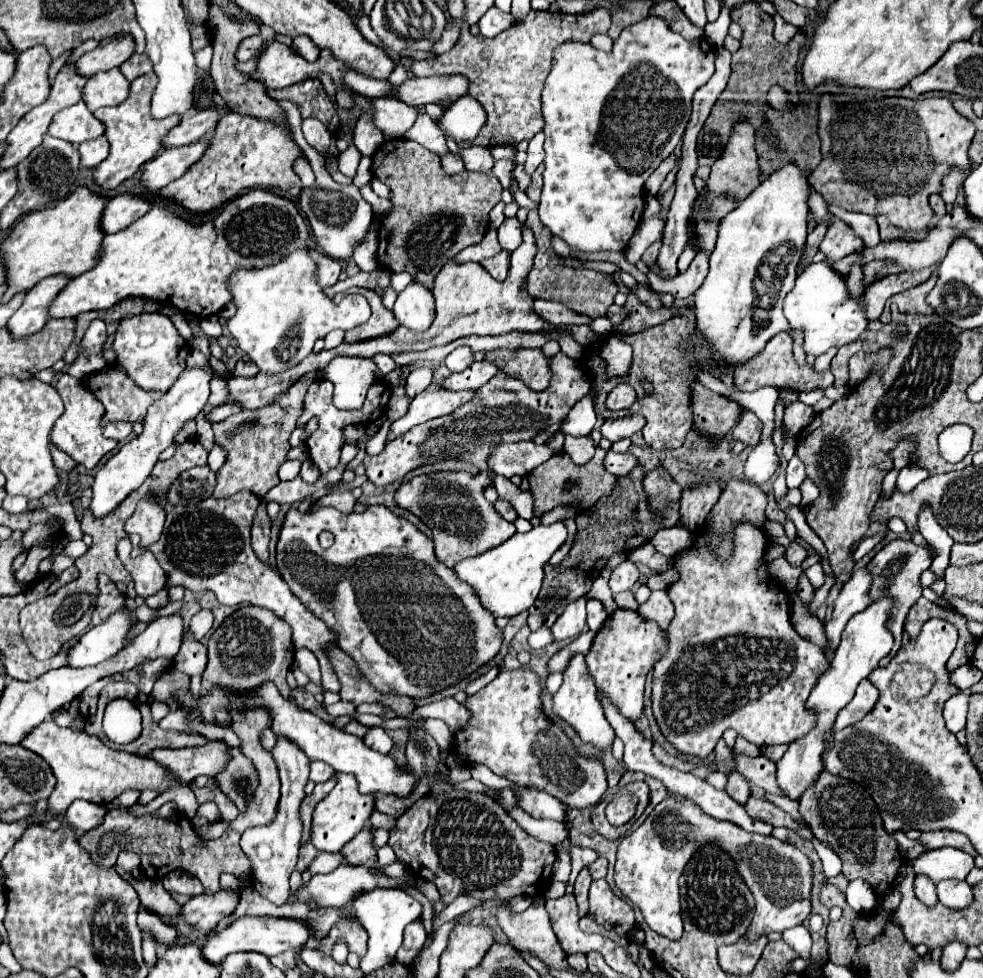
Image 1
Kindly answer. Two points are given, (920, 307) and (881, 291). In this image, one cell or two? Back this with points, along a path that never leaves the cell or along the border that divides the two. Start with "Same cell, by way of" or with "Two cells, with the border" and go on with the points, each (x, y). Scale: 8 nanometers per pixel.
Two cells, with the border (880, 319), (880, 316), (884, 311), (886, 302), (892, 296), (894, 296), (894, 294), (899, 294), (900, 292), (919, 286), (924, 282)

